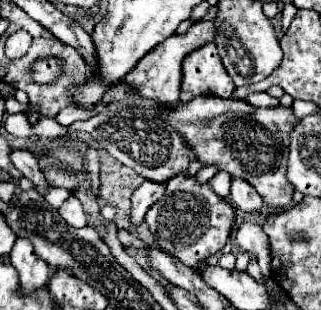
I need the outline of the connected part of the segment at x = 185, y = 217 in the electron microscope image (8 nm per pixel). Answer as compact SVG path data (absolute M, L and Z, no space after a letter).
M178 173L172 181L168 181L168 189L160 201L148 209L146 221L160 249L168 251L184 265L198 269L210 255L218 253L226 245L234 223L234 209L208 185L196 185L192 175Z

